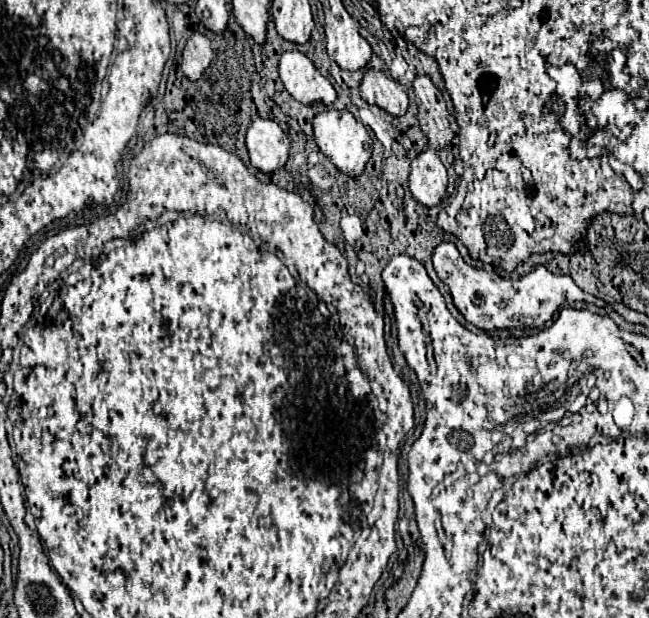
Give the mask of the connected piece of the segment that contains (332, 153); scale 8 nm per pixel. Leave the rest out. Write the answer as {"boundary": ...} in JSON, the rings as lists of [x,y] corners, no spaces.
{"boundary":[[[330,109],[326,113],[320,113],[314,117],[314,139],[320,147],[320,151],[336,165],[338,171],[350,175],[350,177],[360,177],[364,173],[364,167],[370,159],[372,153],[372,133],[354,119],[350,111],[336,111]]]}

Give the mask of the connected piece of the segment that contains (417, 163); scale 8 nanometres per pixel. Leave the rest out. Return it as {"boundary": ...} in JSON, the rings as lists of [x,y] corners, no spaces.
{"boundary":[[[434,149],[420,153],[412,161],[412,171],[408,181],[412,195],[420,205],[434,207],[442,201],[446,193],[446,167],[442,165]]]}

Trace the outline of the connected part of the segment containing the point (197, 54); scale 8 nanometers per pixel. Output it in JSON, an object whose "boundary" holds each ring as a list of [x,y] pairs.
{"boundary":[[[194,33],[182,53],[182,71],[190,81],[198,81],[202,77],[202,73],[208,69],[212,61],[212,49],[210,49],[210,41],[206,35],[202,33]]]}

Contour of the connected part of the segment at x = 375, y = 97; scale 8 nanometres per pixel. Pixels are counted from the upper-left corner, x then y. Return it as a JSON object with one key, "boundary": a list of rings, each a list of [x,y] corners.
{"boundary":[[[374,69],[366,71],[360,85],[360,95],[366,103],[370,105],[374,103],[394,117],[404,115],[408,109],[406,89],[392,77],[384,75],[382,71],[374,71]]]}

